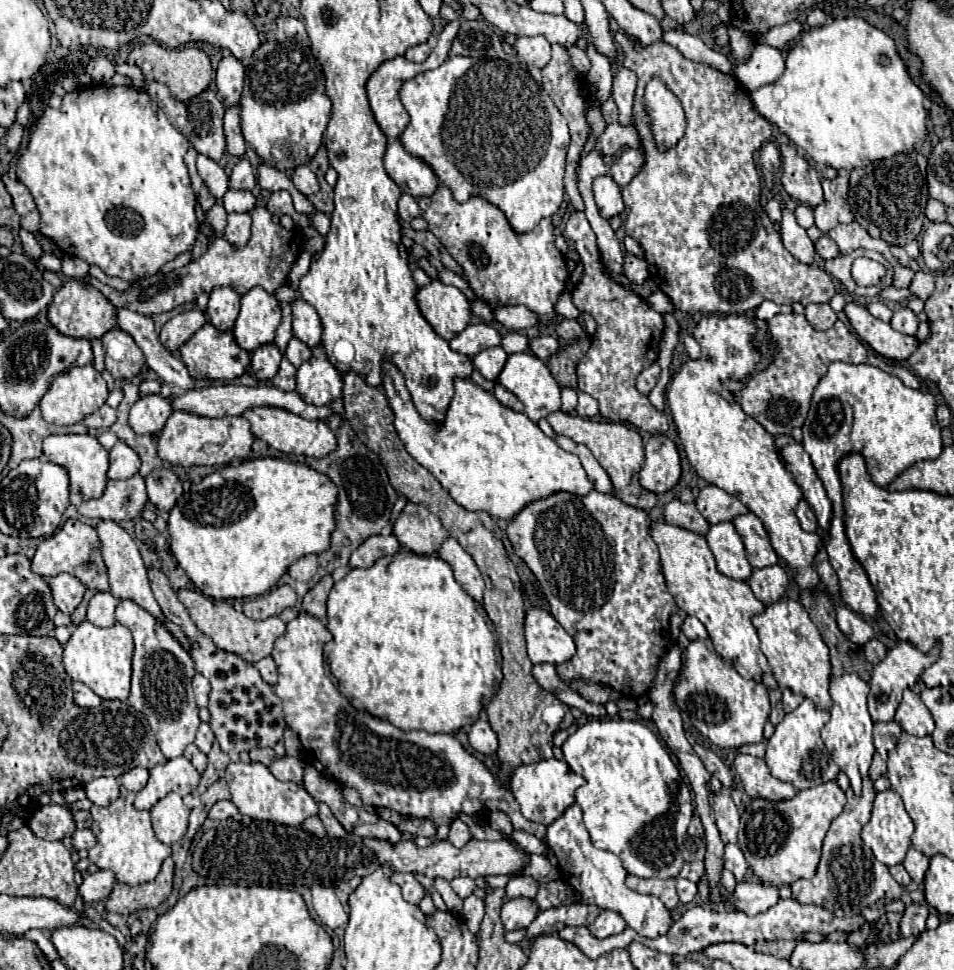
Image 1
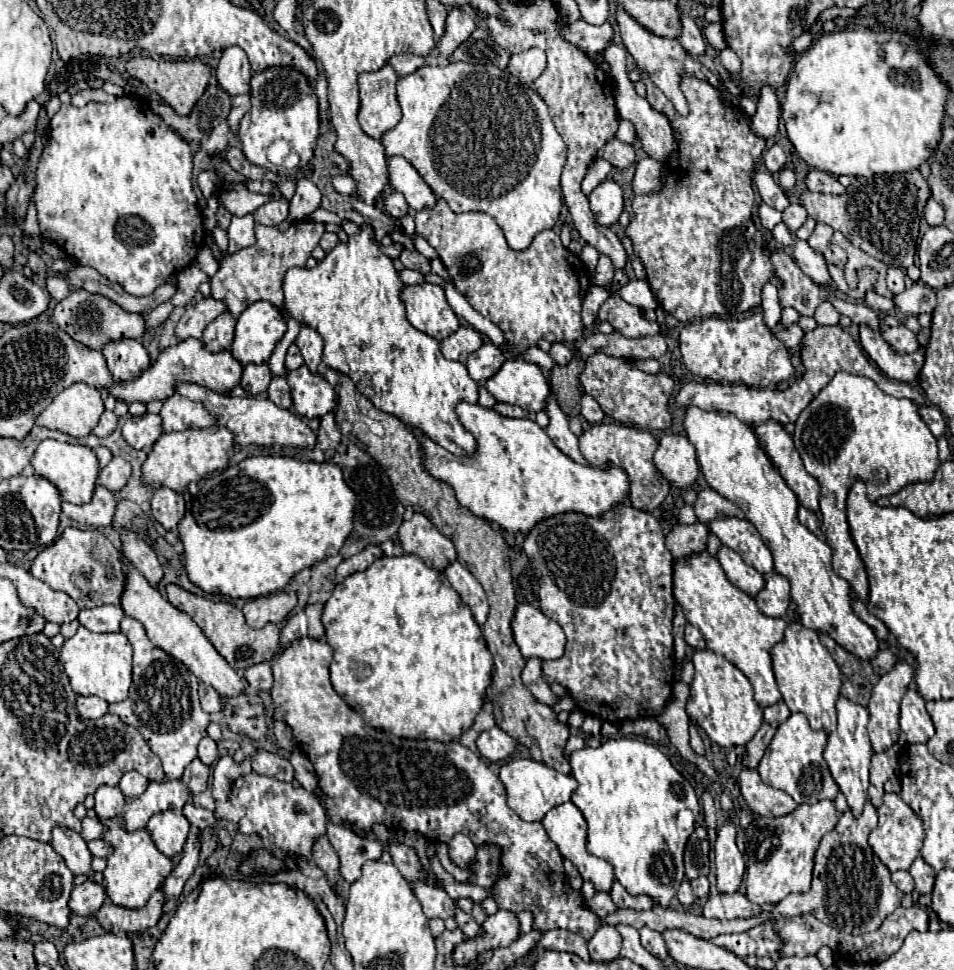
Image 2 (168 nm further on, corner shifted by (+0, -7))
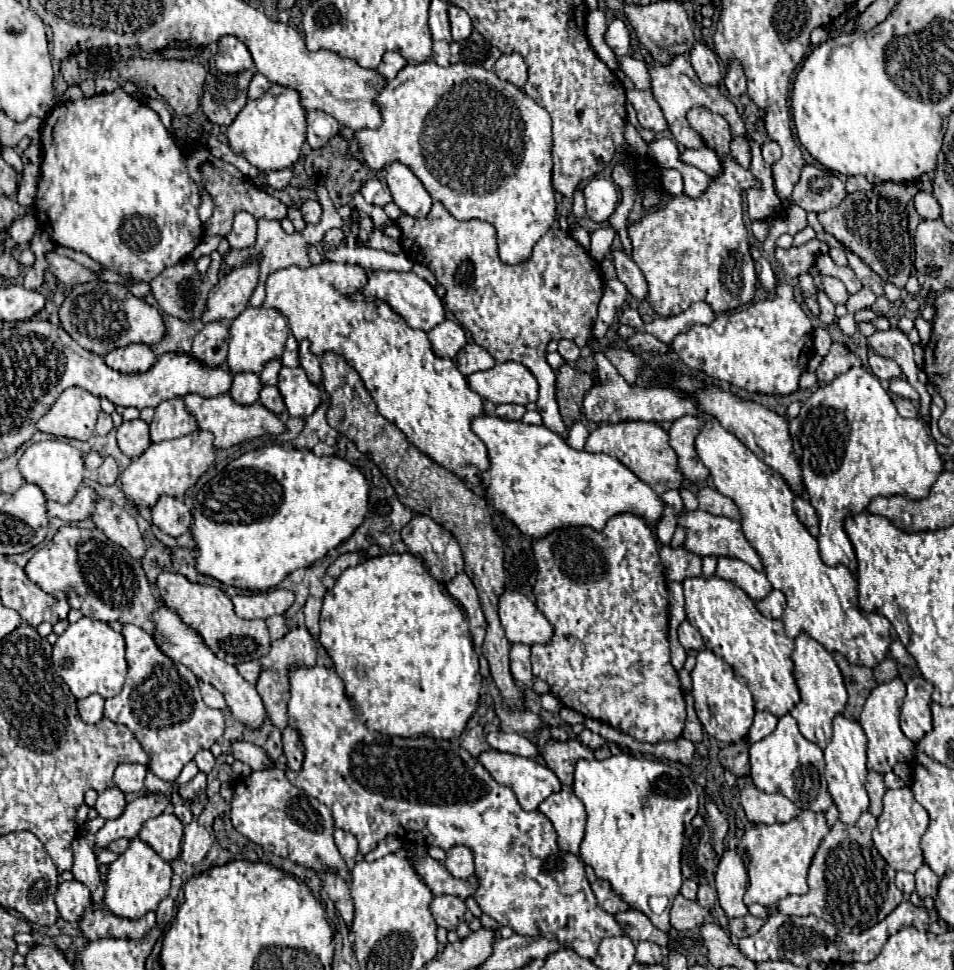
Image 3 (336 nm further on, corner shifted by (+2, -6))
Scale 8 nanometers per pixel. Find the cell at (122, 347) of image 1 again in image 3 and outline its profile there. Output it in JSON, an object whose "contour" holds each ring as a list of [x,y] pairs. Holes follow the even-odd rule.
{"contour":[[[131,344],[125,348],[115,348],[103,356],[105,364],[123,374],[147,372],[155,364],[155,354],[147,344]]]}

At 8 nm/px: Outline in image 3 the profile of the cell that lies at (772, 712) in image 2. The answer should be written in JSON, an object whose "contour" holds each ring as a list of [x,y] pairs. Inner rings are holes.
{"contour":[[[757,712],[755,714],[755,720],[753,720],[753,726],[749,728],[749,734],[747,734],[747,740],[749,742],[759,742],[763,740],[765,736],[769,736],[777,726],[777,718],[769,712]]]}

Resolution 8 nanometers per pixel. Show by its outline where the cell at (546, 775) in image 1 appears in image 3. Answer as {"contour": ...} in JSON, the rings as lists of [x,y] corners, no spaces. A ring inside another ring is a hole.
{"contour":[[[487,750],[483,754],[479,754],[479,762],[489,770],[489,774],[503,786],[511,788],[521,804],[523,810],[537,810],[537,806],[551,796],[553,792],[561,790],[561,782],[559,778],[543,764],[539,764],[537,760],[531,758],[523,758],[523,756],[515,756],[515,754],[507,754],[507,752],[499,752],[499,750]]]}

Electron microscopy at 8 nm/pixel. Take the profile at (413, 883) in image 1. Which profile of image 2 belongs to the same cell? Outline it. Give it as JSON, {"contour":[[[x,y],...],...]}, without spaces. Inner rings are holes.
{"contour":[[[411,881],[411,889],[417,901],[421,903],[423,913],[429,915],[429,919],[431,917],[439,917],[439,919],[453,917],[455,901],[441,887],[429,887],[423,881]]]}

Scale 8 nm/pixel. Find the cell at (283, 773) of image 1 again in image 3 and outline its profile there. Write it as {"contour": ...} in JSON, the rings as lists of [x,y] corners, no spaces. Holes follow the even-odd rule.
{"contour":[[[231,740],[231,754],[237,760],[249,764],[253,770],[263,770],[263,768],[271,766],[271,760],[267,758],[265,750],[255,746],[255,744],[251,744],[251,742],[245,742],[245,740],[241,740],[241,742],[239,740]]]}

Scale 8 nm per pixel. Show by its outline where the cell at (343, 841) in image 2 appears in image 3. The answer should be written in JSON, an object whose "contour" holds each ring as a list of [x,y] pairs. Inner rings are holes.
{"contour":[[[337,828],[335,830],[335,844],[337,844],[337,848],[339,848],[339,852],[341,852],[341,856],[343,856],[343,860],[345,860],[345,864],[349,866],[349,870],[355,866],[355,858],[357,858],[357,840],[355,840],[355,836],[351,834],[351,832],[345,832],[345,830],[341,830],[341,828]]]}

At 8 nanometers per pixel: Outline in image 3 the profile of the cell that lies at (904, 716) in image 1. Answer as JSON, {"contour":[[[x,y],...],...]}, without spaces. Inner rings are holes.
{"contour":[[[915,676],[907,684],[907,696],[901,708],[901,730],[903,734],[919,742],[927,732],[931,732],[931,694],[933,684],[927,682],[923,676]]]}

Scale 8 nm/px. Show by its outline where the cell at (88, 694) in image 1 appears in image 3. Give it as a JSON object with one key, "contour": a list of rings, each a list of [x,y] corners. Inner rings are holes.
{"contour":[[[91,694],[83,700],[77,700],[81,720],[87,724],[97,724],[103,718],[103,702],[105,700],[99,694]]]}

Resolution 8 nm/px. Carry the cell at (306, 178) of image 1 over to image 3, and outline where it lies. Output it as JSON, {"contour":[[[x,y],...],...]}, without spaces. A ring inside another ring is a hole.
{"contour":[[[311,200],[305,202],[301,206],[301,214],[303,214],[303,220],[307,224],[317,224],[321,220],[321,206],[319,206],[319,202],[311,202]]]}

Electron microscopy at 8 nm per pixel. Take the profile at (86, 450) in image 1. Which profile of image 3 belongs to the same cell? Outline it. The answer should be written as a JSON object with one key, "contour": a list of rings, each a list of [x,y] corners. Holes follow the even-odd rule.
{"contour":[[[47,440],[47,442],[31,444],[31,446],[23,452],[23,456],[19,458],[17,468],[19,468],[21,476],[25,478],[25,482],[37,484],[37,486],[43,490],[43,494],[47,496],[47,500],[67,504],[67,502],[73,500],[79,484],[83,482],[85,464],[83,464],[81,452],[75,450],[73,446],[69,446],[67,442]]]}

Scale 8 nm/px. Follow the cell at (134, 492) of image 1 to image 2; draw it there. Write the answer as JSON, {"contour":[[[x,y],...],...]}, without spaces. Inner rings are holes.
{"contour":[[[103,485],[95,487],[93,499],[87,505],[63,503],[63,513],[87,527],[109,527],[113,521],[115,509],[117,509],[117,497],[113,491],[105,489]]]}

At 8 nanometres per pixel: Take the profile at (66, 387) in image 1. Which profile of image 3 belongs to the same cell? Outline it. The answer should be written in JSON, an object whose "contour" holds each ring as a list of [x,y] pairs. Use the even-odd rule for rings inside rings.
{"contour":[[[67,388],[51,410],[37,420],[37,430],[75,440],[89,440],[101,412],[99,398],[83,388]]]}

